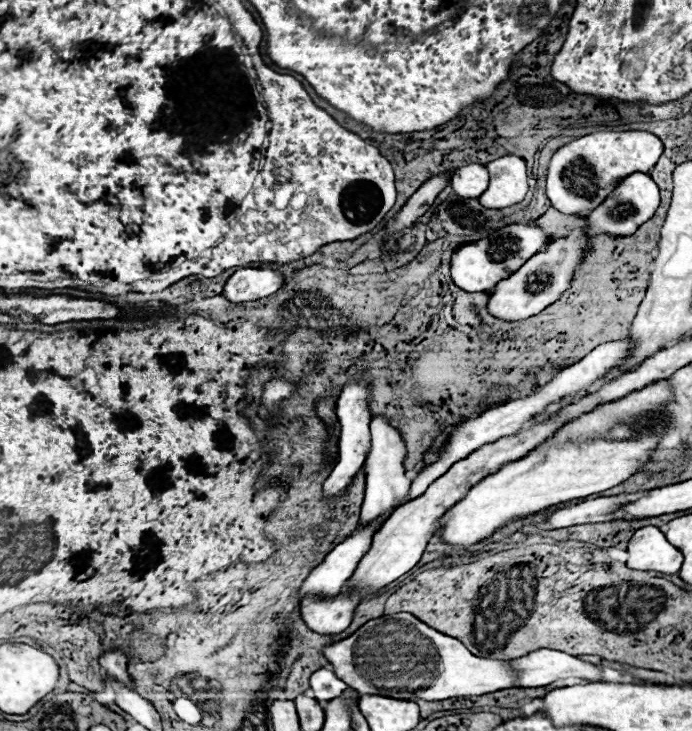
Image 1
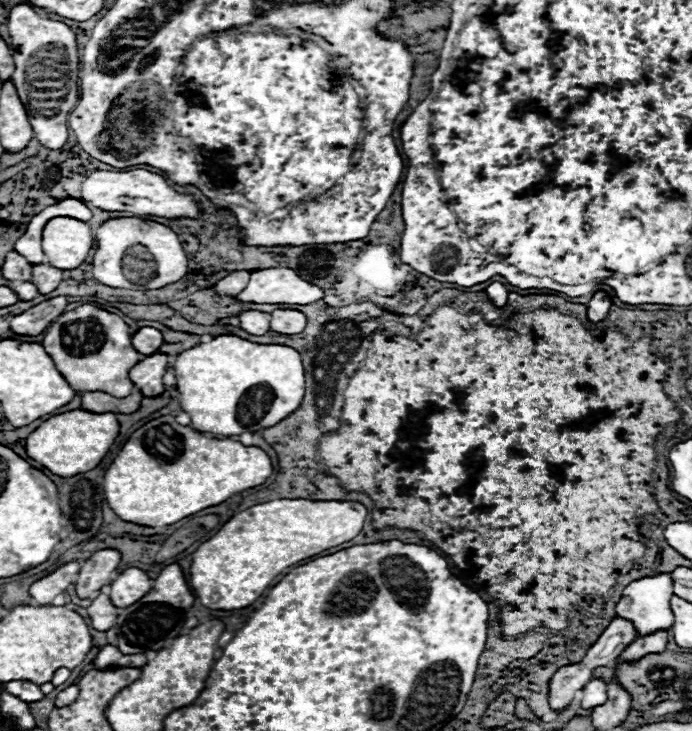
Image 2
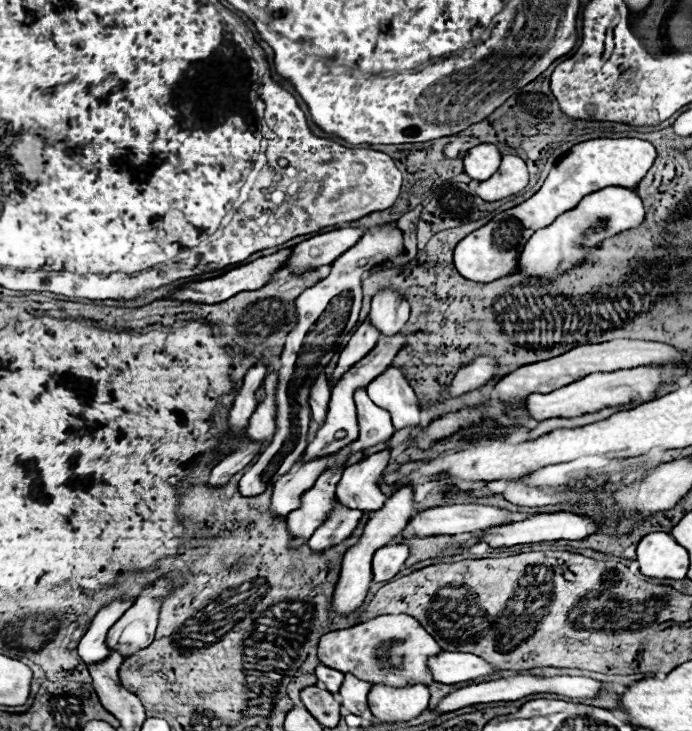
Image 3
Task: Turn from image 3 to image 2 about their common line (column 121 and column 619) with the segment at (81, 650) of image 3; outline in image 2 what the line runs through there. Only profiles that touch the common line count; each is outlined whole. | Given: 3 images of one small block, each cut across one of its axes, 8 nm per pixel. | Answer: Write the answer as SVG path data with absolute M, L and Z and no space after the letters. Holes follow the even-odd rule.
M670 574L636 580L624 588L622 598L616 604L616 616L632 620L640 636L648 636L658 630L668 630L674 622L674 616L670 612L670 596Z

